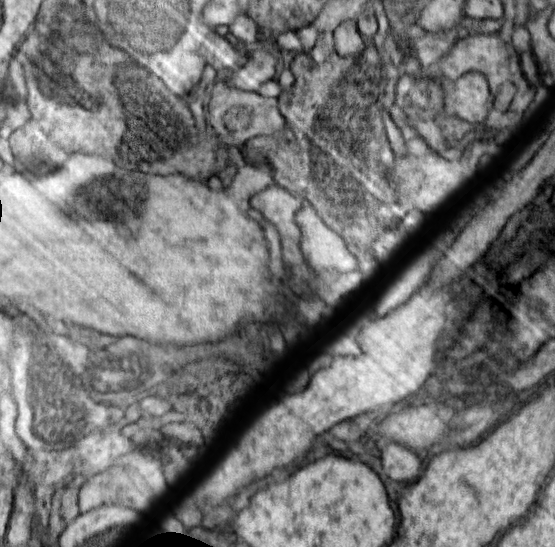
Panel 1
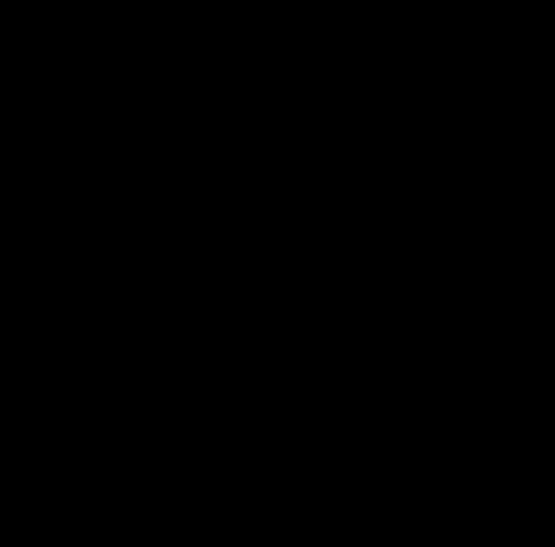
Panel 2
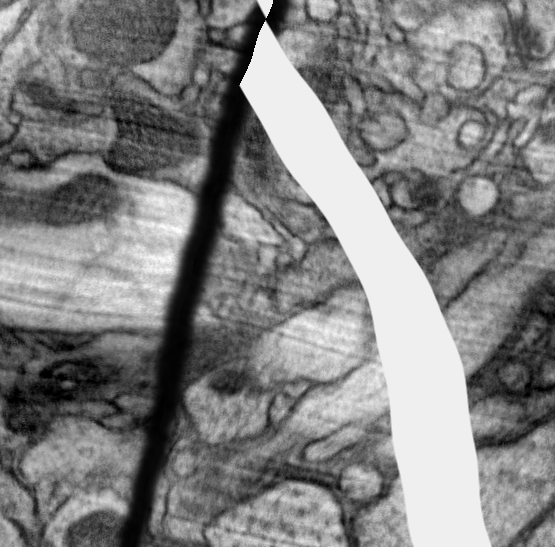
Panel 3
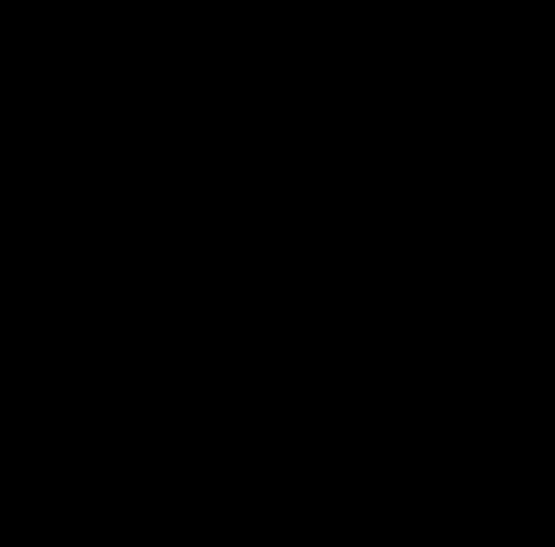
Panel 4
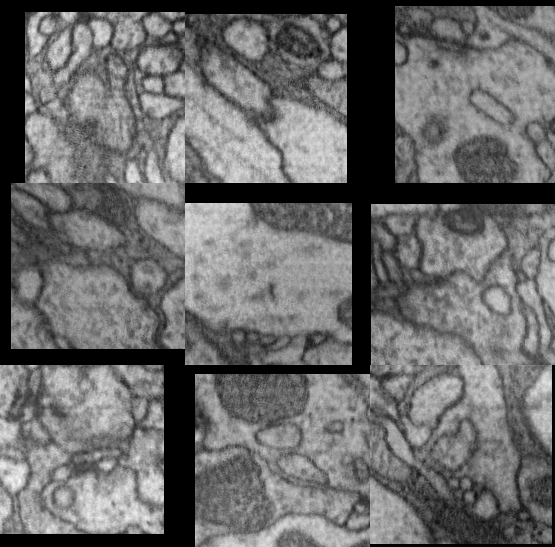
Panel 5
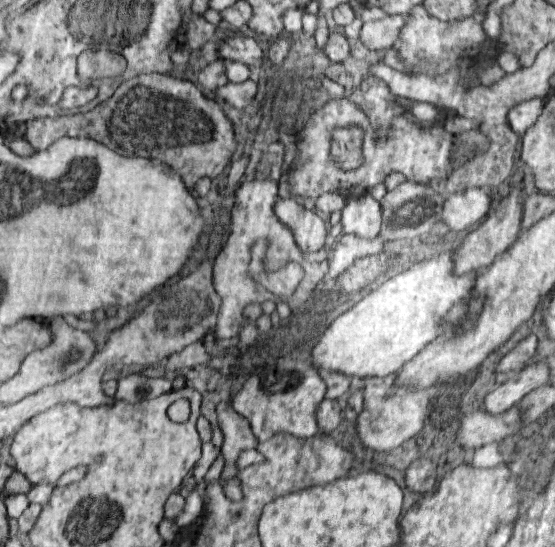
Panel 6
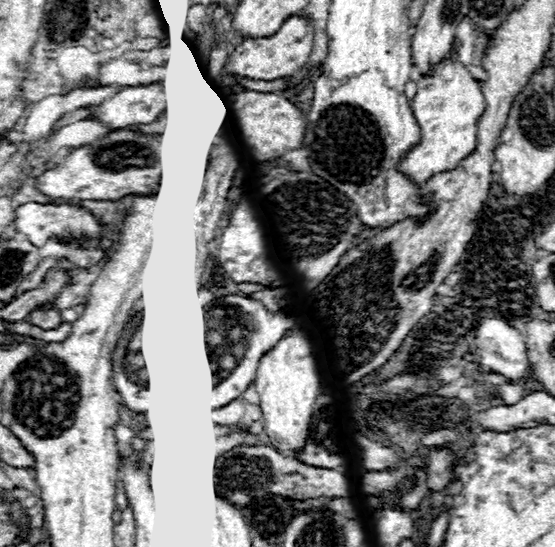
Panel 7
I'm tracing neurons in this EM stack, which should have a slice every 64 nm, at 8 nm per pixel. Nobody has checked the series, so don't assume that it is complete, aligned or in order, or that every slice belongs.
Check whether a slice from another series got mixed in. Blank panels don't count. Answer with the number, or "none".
7

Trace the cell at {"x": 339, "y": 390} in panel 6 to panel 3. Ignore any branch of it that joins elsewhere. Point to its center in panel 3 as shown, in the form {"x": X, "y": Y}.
{"x": 297, "y": 390}

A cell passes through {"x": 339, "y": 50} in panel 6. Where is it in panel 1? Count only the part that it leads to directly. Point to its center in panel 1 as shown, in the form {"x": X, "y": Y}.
{"x": 348, "y": 41}

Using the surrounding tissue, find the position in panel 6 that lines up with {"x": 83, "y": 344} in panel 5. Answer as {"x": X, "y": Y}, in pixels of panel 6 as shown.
{"x": 481, "y": 542}

